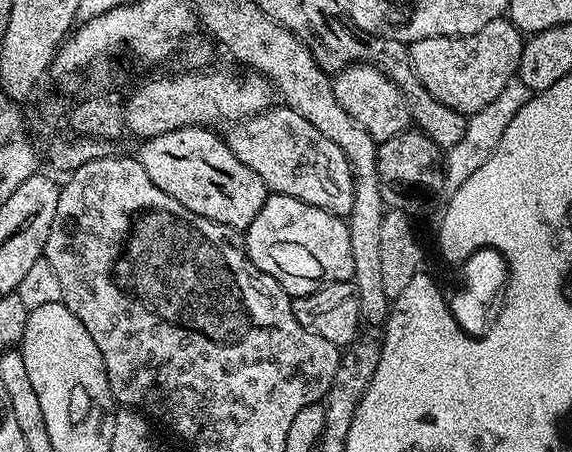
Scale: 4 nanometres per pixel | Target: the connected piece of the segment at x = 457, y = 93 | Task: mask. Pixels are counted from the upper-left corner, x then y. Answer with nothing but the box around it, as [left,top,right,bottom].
[410,16,525,116]

